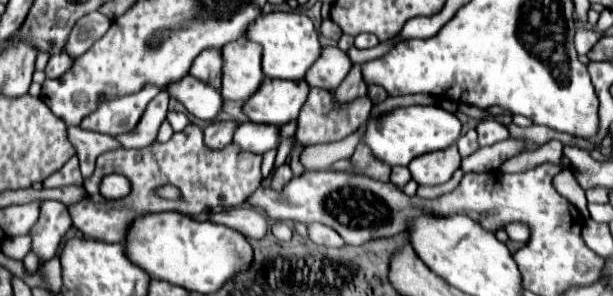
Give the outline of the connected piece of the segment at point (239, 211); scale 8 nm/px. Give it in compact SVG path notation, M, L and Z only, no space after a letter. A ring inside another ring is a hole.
M236 206L222 212L212 212L210 220L234 228L242 232L246 238L254 238L254 240L266 238L268 234L268 218L252 206Z

